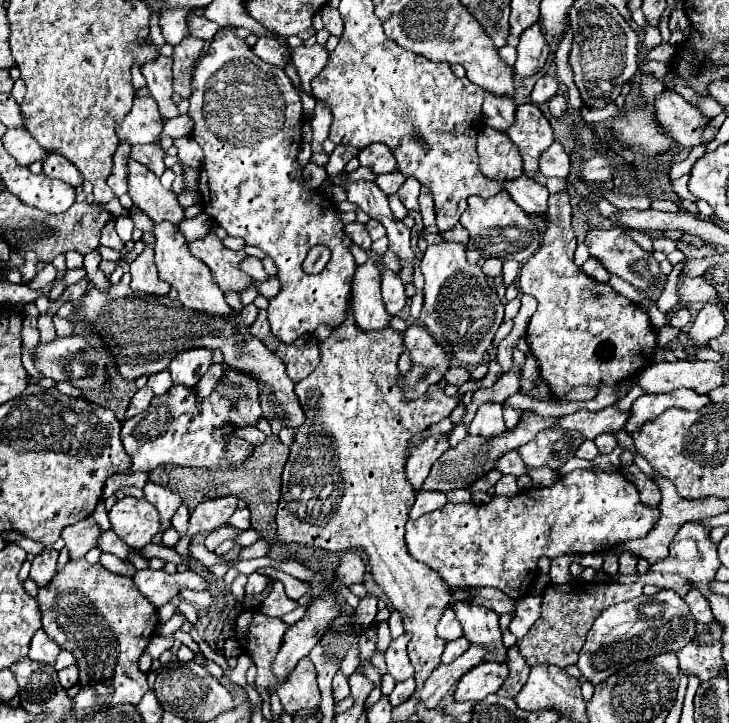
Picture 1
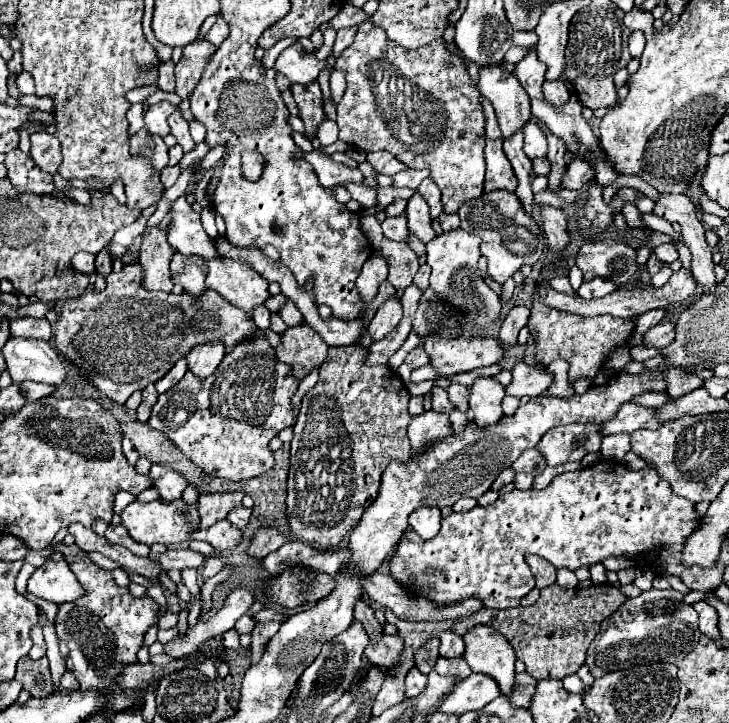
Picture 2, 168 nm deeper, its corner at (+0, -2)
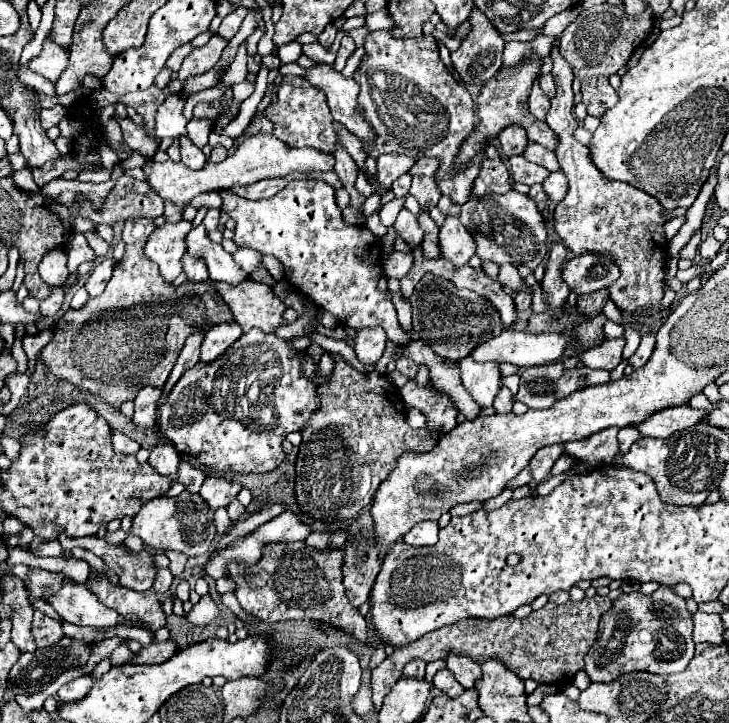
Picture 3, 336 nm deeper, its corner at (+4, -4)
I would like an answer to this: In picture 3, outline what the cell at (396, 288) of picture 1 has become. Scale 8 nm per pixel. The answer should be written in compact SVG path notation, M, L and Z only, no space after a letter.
M365 328L365 330L357 332L353 350L355 350L357 358L363 364L375 364L383 356L385 344L387 344L385 330L381 330L381 328Z

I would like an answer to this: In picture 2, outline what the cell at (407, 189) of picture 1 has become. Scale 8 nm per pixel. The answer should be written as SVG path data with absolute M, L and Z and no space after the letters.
M413 194L407 200L405 216L407 216L409 230L413 230L423 244L427 244L429 240L435 238L435 232L431 228L431 218L429 218L429 206L425 204L421 194Z

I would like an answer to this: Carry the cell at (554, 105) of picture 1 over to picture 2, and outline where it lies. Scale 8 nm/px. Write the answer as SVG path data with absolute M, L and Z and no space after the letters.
M545 80L543 82L543 94L545 94L545 100L549 104L553 104L555 108L565 106L569 100L569 92L567 92L567 86L563 80L555 80L555 82Z

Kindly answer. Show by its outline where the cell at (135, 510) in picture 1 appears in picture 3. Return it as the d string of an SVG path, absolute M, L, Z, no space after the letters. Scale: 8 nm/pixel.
M183 492L175 498L169 496L161 496L161 498L153 498L149 500L141 512L133 518L133 528L131 532L115 531L109 533L106 541L110 544L120 544L129 536L135 534L143 540L143 544L149 550L175 550L175 552L183 552L185 556L199 556L205 554L211 546L211 542L217 536L215 530L215 520L213 520L213 510L209 510L209 506L205 506L203 498L199 494L193 492Z

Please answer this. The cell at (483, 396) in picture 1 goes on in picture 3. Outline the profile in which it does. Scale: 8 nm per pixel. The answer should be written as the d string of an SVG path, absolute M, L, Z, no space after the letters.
M563 362L531 366L521 370L521 386L515 398L529 408L549 408L557 400L573 394L577 388L605 384L607 380L607 370L591 370L587 366L573 370L565 370Z

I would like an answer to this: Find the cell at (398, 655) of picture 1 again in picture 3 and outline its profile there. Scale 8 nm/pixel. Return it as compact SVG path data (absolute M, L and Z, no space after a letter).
M273 542L261 552L261 562L253 566L231 562L227 572L235 582L235 596L241 606L263 622L309 618L341 628L359 642L369 642L365 618L355 606L349 606L345 598L341 566L343 550L317 550L305 542Z

